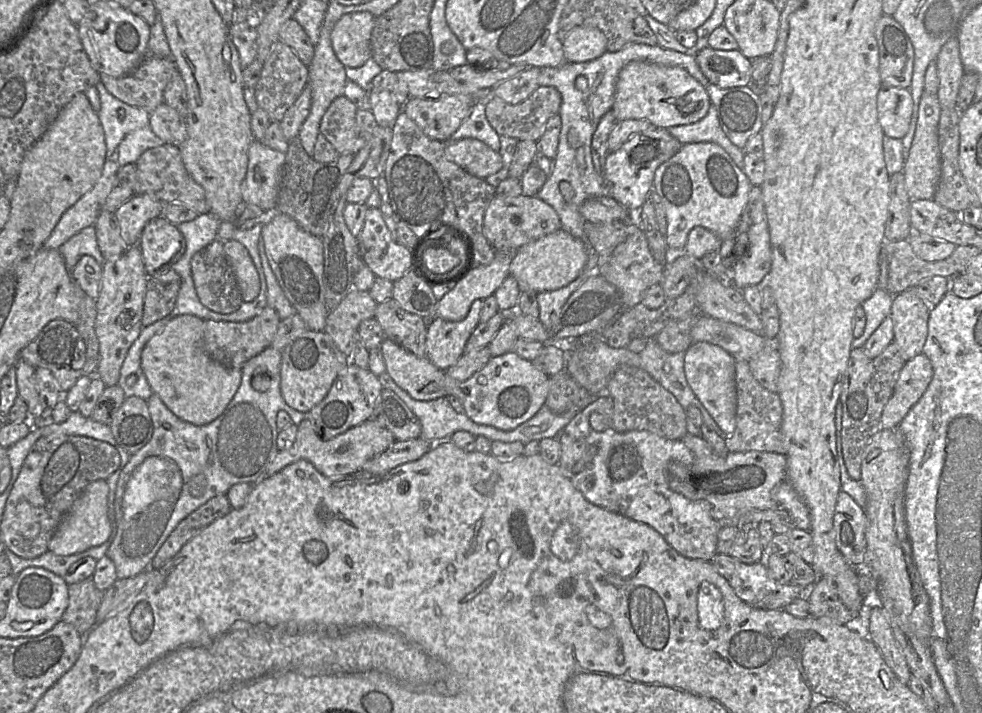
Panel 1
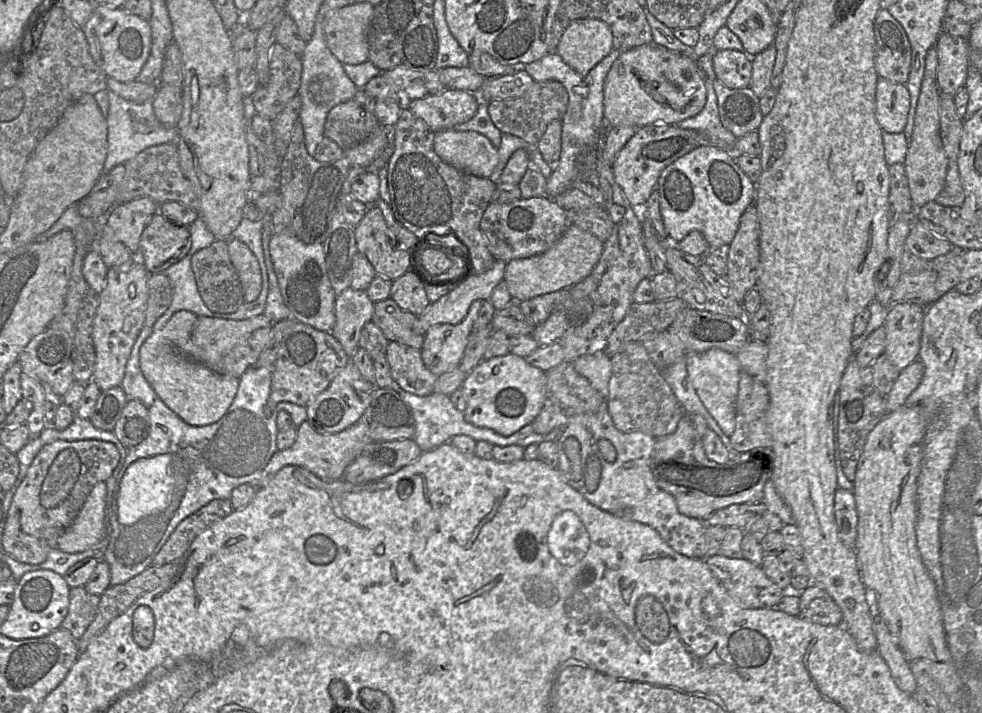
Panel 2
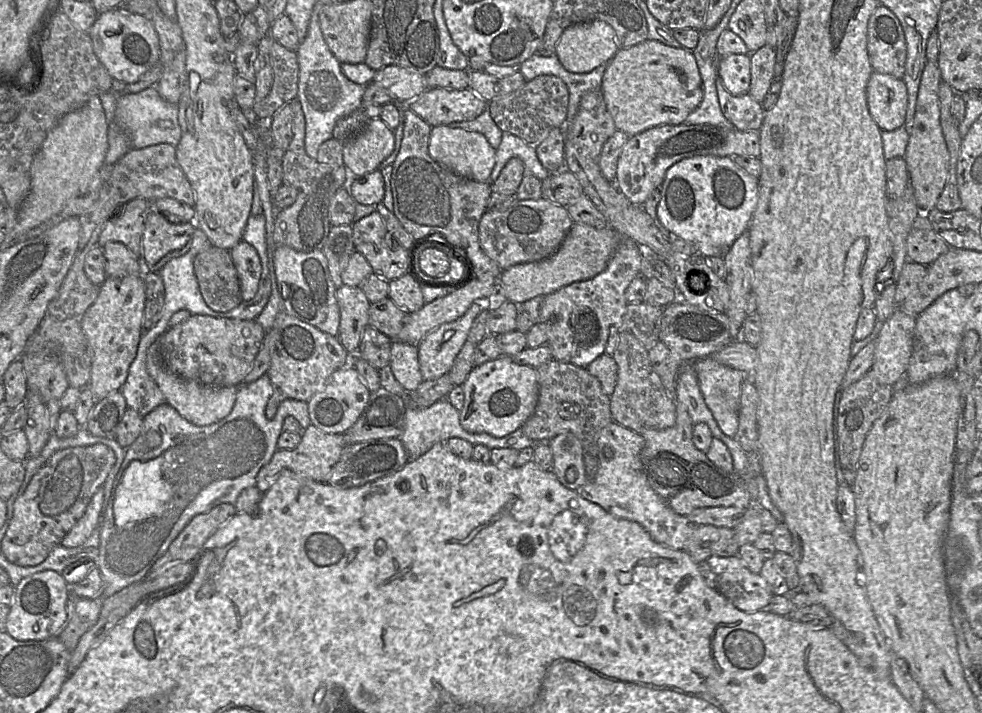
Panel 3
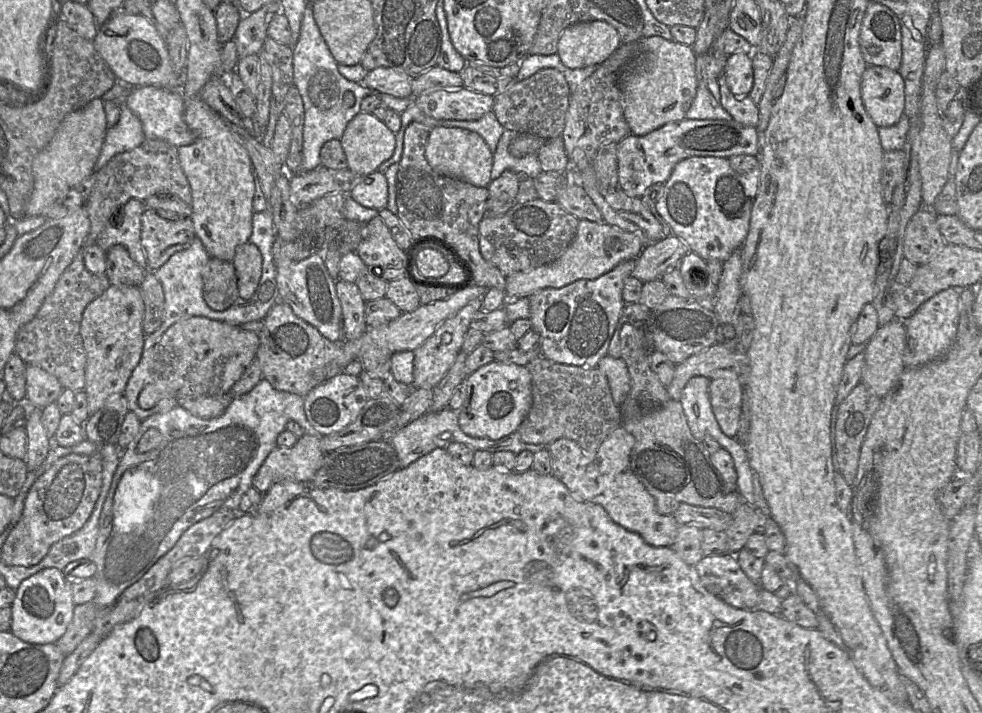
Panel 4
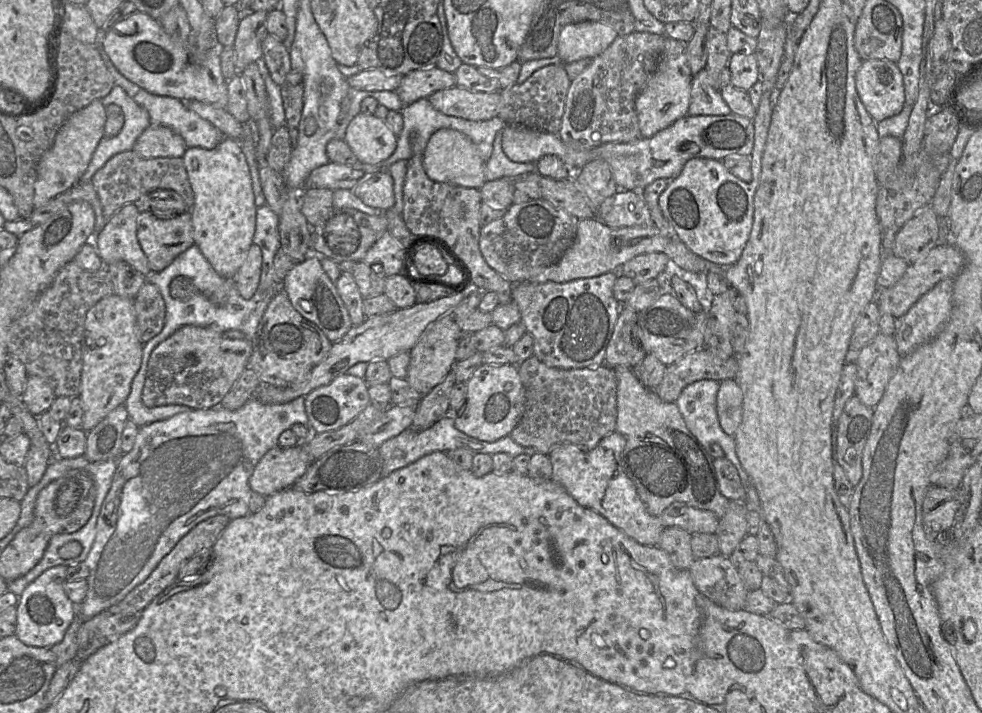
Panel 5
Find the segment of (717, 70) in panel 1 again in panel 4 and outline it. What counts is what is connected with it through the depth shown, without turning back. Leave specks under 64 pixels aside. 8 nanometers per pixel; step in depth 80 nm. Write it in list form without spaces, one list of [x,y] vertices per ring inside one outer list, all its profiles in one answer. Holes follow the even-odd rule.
[[[736,52],[728,56],[723,73],[735,97],[749,95],[754,82],[752,53]]]

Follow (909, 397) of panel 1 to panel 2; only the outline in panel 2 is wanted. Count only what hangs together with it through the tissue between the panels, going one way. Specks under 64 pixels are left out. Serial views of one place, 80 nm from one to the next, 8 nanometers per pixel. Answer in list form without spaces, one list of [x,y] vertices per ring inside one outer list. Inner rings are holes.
[[[917,359],[900,371],[889,392],[886,410],[894,412],[907,403],[908,397],[918,387],[924,375],[924,365]]]

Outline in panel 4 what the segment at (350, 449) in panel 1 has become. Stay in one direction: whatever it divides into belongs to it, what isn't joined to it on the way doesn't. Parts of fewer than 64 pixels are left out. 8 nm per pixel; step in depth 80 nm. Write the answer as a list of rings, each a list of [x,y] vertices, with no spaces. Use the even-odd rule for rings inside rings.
[[[306,431],[294,446],[275,447],[255,474],[253,487],[263,494],[280,481],[309,483],[325,456],[320,438],[312,431]]]

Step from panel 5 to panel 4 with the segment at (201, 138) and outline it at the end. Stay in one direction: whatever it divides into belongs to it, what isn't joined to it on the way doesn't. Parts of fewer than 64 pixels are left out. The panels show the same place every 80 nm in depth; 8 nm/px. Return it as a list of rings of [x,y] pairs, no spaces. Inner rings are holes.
[[[149,85],[132,88],[126,101],[128,108],[140,119],[145,139],[161,139],[173,147],[186,146],[194,142],[195,136],[184,119],[184,101],[181,92]]]

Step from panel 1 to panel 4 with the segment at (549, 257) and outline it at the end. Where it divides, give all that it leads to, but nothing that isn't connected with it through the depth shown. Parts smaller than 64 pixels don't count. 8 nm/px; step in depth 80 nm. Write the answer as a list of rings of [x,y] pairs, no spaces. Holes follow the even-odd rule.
[[[579,220],[577,233],[568,249],[555,261],[528,272],[515,272],[506,276],[506,297],[518,299],[545,288],[562,288],[580,279],[593,280],[609,272],[623,261],[636,259],[647,246],[641,232],[626,232],[605,222]]]

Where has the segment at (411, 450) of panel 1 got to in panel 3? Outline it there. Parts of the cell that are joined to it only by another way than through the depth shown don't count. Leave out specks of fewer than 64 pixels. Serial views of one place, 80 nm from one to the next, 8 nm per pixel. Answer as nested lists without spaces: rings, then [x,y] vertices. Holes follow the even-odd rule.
[[[398,438],[368,440],[366,442],[346,445],[325,483],[337,488],[362,486],[398,471],[408,461],[409,457],[406,449]]]

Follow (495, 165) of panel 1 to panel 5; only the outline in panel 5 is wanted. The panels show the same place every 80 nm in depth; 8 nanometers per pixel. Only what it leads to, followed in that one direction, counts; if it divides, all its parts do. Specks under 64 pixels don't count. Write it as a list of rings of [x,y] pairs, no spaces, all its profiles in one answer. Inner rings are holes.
[[[440,129],[428,141],[423,155],[423,167],[427,176],[436,182],[465,188],[480,189],[485,180],[486,162],[475,144],[464,134],[453,129]]]

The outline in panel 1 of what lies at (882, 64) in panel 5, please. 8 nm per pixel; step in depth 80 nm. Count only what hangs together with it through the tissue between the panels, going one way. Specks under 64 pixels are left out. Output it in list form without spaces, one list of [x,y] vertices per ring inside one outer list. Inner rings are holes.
[[[882,87],[877,96],[877,112],[884,135],[902,140],[909,131],[913,112],[910,90]]]

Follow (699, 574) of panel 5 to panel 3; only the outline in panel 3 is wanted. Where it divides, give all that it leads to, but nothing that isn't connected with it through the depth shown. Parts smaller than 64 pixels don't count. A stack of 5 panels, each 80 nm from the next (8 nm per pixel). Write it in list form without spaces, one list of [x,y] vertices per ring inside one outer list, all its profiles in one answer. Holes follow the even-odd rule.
[[[712,555],[698,565],[707,585],[741,611],[761,611],[774,596],[767,581],[752,573],[739,556]]]

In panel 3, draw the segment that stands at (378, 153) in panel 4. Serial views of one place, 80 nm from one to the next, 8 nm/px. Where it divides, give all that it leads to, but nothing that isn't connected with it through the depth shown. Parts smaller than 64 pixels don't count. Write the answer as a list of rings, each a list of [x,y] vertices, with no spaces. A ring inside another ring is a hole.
[[[373,118],[359,135],[342,142],[344,166],[352,176],[362,176],[379,168],[391,155],[395,136],[380,118]]]

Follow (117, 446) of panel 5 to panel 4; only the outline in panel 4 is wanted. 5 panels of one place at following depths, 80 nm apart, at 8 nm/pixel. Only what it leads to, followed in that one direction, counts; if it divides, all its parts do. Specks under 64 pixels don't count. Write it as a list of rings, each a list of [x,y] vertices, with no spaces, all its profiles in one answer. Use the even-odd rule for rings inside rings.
[[[124,394],[108,399],[84,424],[87,439],[98,445],[117,444],[128,411],[128,401]]]

